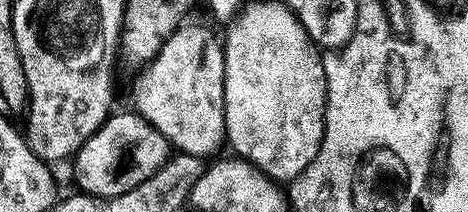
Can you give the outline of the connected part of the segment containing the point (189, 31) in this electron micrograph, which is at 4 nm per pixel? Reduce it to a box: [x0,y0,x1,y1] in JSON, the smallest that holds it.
[131,24,227,160]

